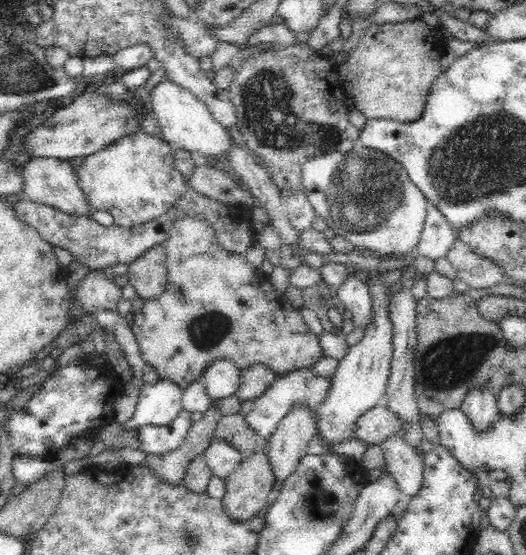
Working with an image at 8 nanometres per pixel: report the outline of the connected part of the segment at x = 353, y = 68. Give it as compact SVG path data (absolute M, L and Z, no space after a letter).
M421 18L397 23L373 22L345 61L350 74L353 107L367 119L393 119L411 122L423 113L432 83L444 72L441 63L431 63L437 49L427 41L427 27Z

